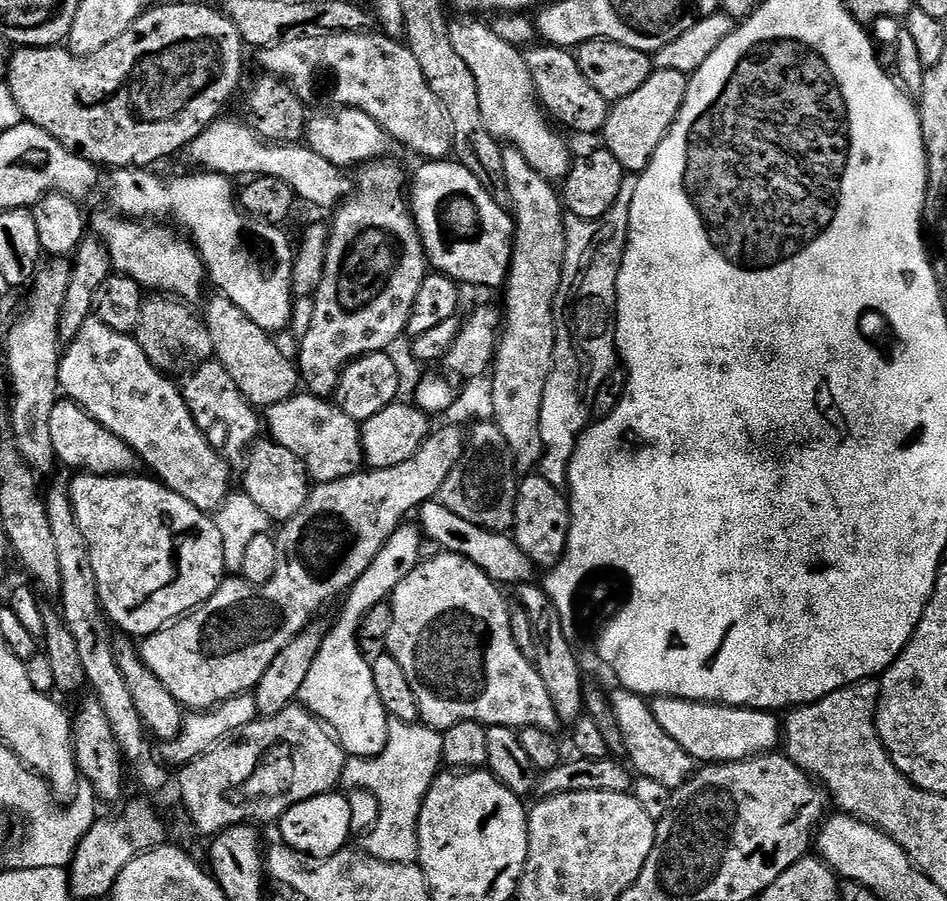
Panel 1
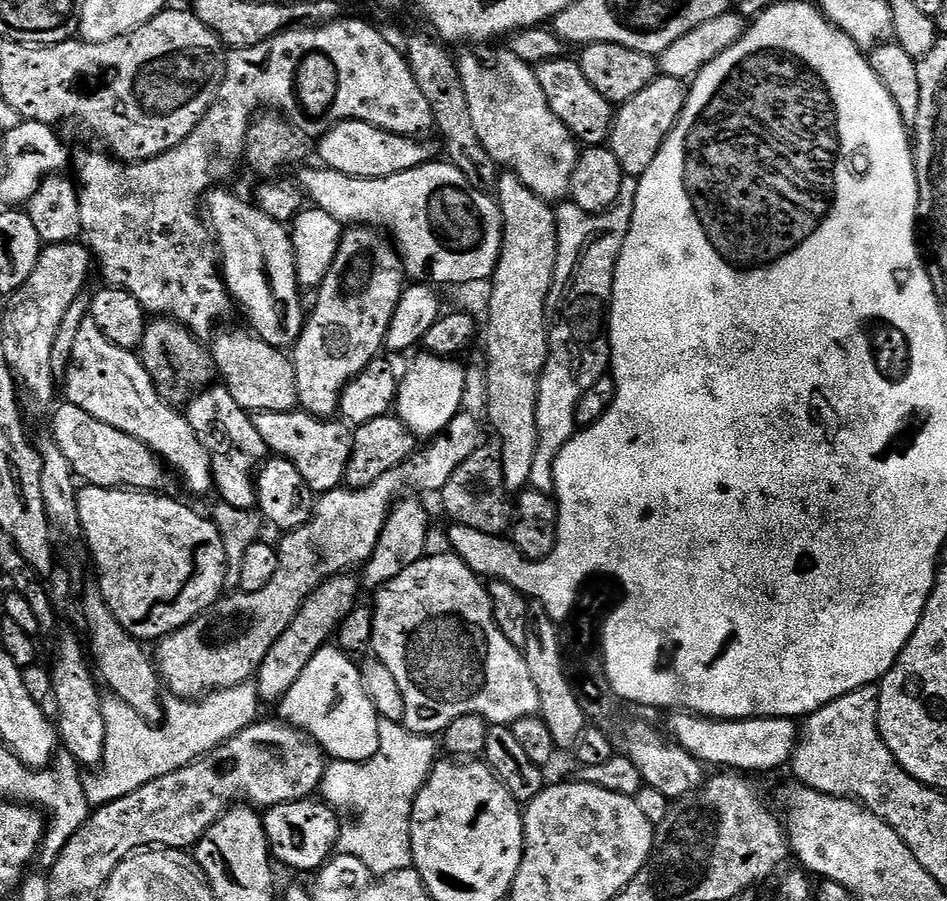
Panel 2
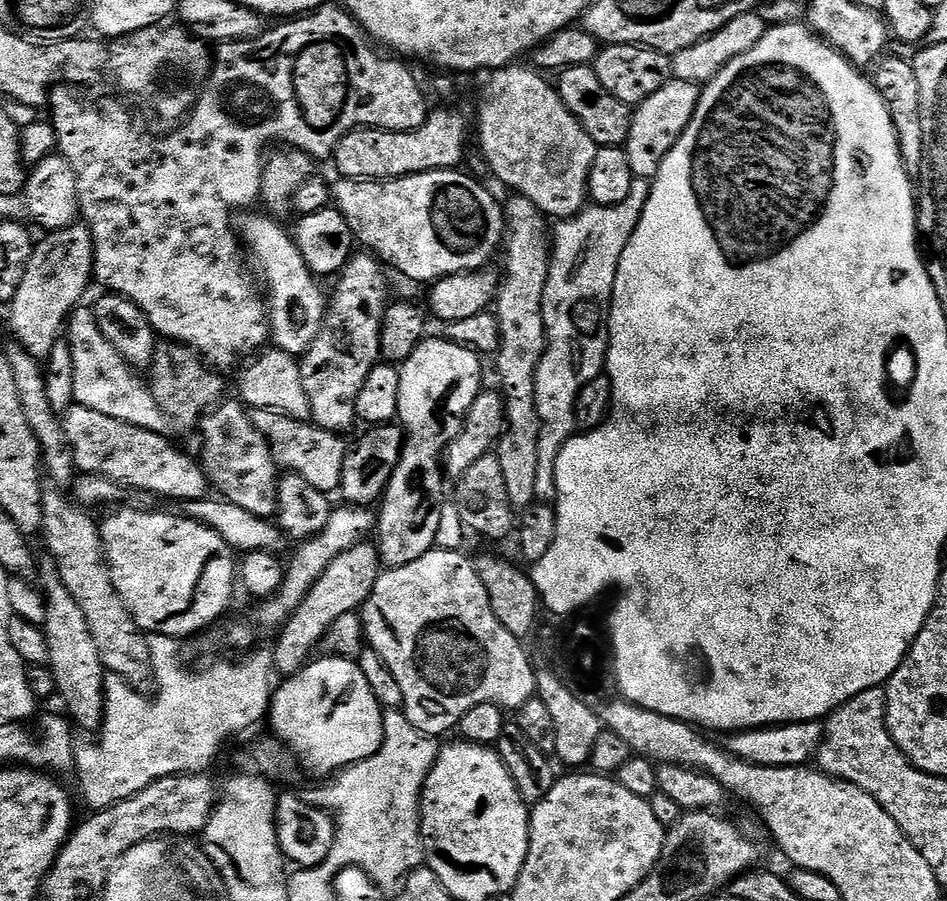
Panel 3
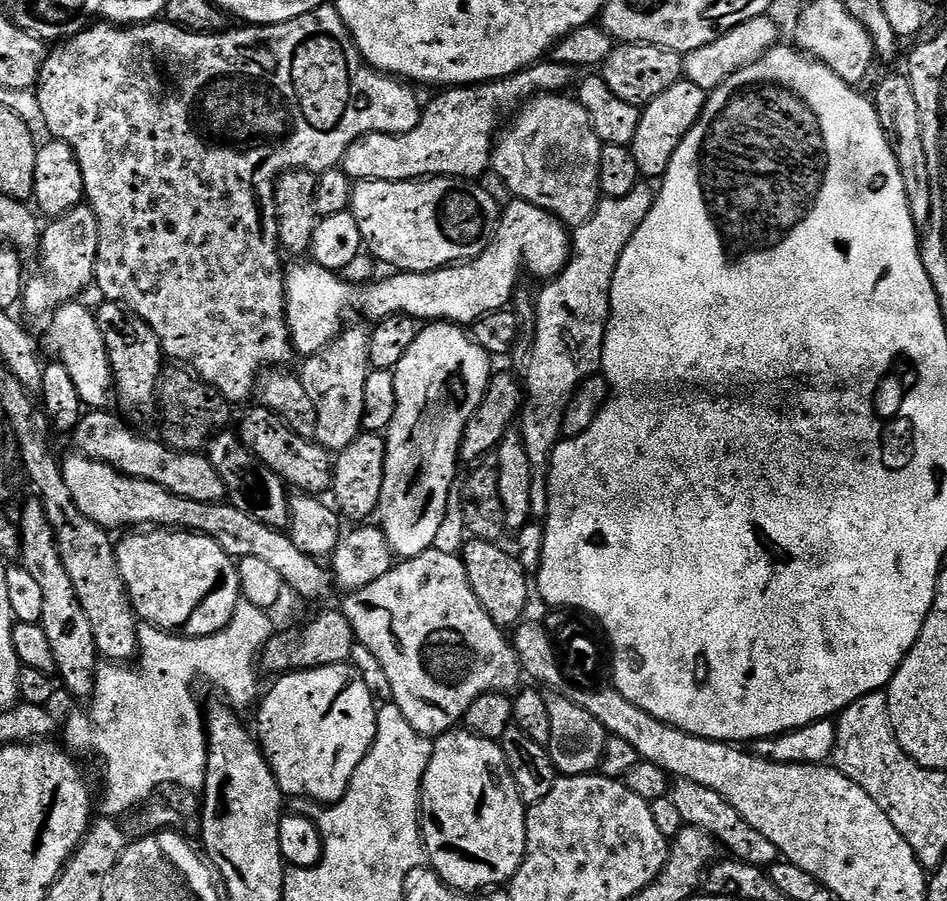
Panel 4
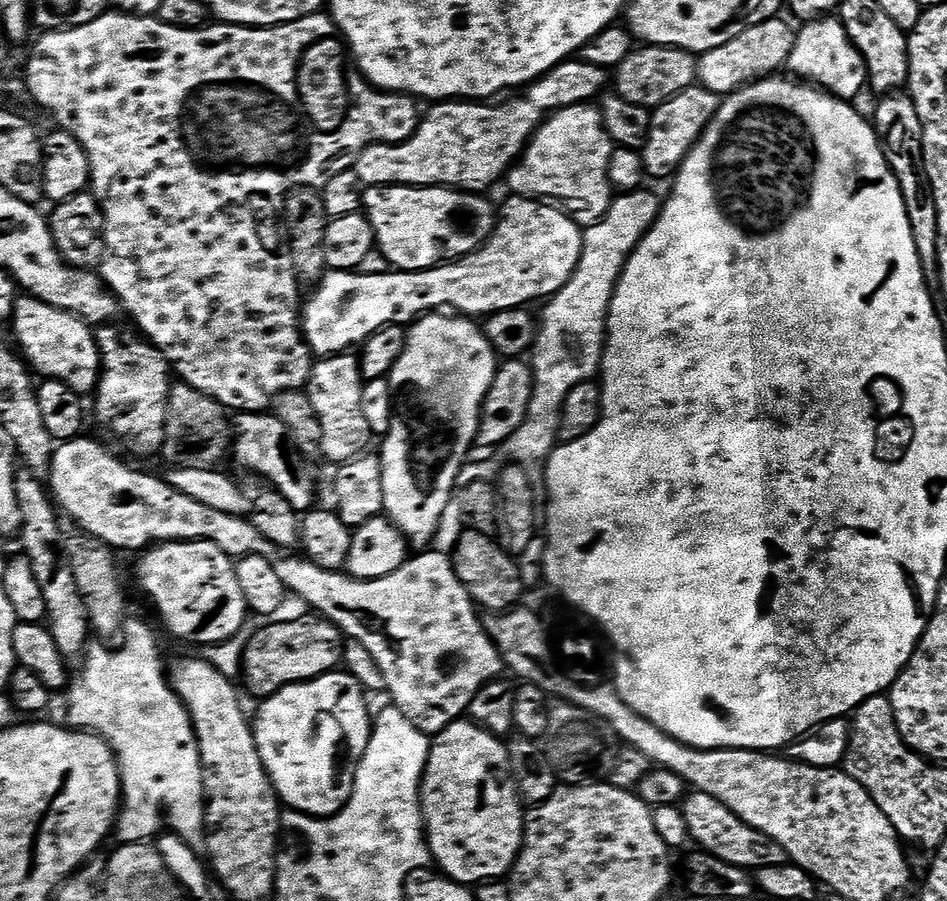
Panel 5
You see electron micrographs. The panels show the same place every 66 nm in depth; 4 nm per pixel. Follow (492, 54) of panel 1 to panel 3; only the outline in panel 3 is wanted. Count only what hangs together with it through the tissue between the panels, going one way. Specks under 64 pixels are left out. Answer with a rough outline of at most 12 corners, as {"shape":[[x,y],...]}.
{"shape":[[531,67],[480,88],[489,173],[545,217],[589,203],[598,146]]}

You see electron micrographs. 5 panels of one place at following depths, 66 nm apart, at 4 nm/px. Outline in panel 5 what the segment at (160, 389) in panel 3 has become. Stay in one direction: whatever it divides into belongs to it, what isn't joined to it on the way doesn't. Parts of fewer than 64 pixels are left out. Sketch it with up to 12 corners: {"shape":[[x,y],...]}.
{"shape":[[169,387],[162,456],[179,468],[223,465],[234,444],[226,409]]}

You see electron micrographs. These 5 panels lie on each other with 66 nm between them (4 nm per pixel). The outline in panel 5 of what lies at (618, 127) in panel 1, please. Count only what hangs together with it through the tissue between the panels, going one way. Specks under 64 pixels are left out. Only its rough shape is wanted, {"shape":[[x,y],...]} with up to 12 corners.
{"shape":[[693,86],[652,112],[644,171],[667,181],[720,109]]}

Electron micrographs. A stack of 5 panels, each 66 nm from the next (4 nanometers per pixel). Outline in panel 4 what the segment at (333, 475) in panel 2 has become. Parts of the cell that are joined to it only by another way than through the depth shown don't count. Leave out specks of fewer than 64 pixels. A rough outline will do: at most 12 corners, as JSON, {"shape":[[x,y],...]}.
{"shape":[[269,408],[247,409],[238,434],[285,485],[332,486],[333,453]]}

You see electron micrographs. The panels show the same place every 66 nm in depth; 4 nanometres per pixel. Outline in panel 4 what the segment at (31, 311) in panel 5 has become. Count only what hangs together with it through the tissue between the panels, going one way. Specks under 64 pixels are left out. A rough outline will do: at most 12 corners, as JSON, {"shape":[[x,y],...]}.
{"shape":[[95,311],[52,313],[42,336],[92,410],[114,396],[110,358]]}

